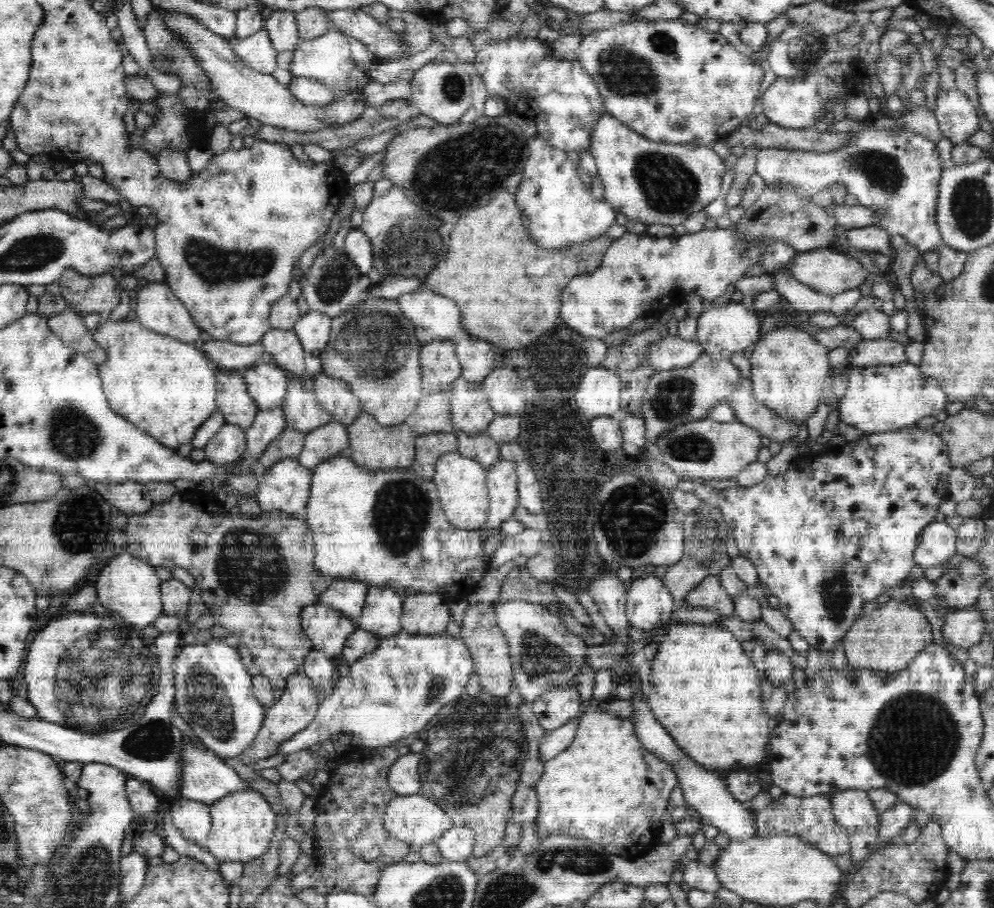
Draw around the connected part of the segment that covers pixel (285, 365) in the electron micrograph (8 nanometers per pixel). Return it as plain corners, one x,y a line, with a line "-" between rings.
271,328
260,343
267,359
292,377
305,378
305,351
294,329

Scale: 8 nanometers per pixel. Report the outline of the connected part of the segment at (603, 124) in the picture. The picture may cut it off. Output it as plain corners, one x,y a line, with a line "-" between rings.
608,112
600,116
598,122
594,124
589,151
596,159
598,178
604,184
604,200
622,214
626,214
629,220
675,227
682,224
690,214
702,212
722,193
725,162
711,146
654,142
634,132

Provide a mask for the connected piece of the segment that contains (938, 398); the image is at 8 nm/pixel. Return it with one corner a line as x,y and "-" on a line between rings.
906,362
851,368
847,392
841,398
838,410
842,423
864,434
874,434
908,428
925,417
934,417
945,410
948,402
947,395
930,376
925,376
916,364

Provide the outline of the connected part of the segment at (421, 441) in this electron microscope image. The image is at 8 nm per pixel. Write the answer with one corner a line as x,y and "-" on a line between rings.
431,433
420,435
415,440
414,472
424,479
432,479
436,462
440,456
457,450
458,437
455,433

